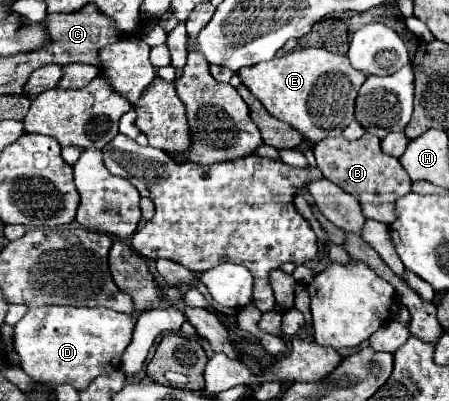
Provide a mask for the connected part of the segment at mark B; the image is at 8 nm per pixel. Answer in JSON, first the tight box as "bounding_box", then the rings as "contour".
{"bounding_box":[314,134,412,226],"contour":[[[364,134],[360,140],[352,142],[342,136],[328,136],[314,146],[314,156],[316,156],[316,166],[322,170],[324,178],[338,184],[346,194],[352,194],[360,202],[360,206],[370,206],[362,208],[368,220],[378,220],[386,226],[390,226],[396,220],[394,202],[410,192],[412,180],[402,168],[398,158],[388,156],[380,150],[378,136]]]}

